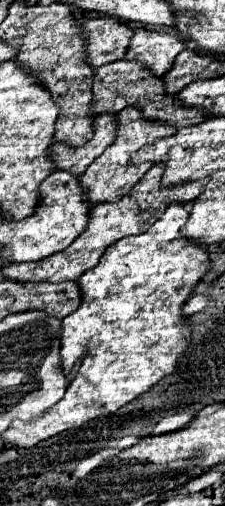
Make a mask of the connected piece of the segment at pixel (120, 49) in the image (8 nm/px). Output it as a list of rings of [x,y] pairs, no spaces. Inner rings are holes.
[[[97,17],[85,19],[81,33],[85,39],[87,63],[91,65],[91,69],[97,69],[101,65],[123,59],[133,29],[111,17]]]

